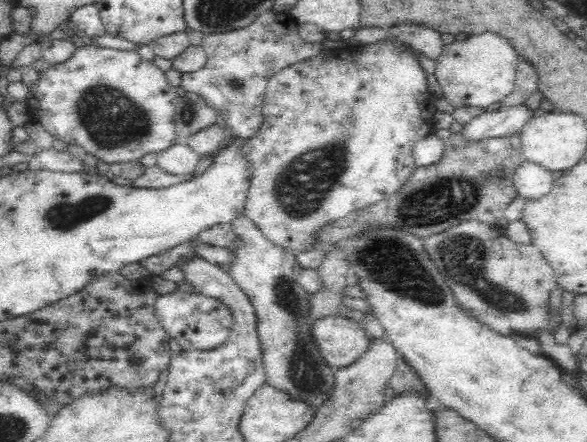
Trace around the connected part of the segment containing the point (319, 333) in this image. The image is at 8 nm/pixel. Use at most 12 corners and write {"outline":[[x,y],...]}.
{"outline":[[339,315],[315,320],[310,338],[333,371],[370,344],[361,323]]}

